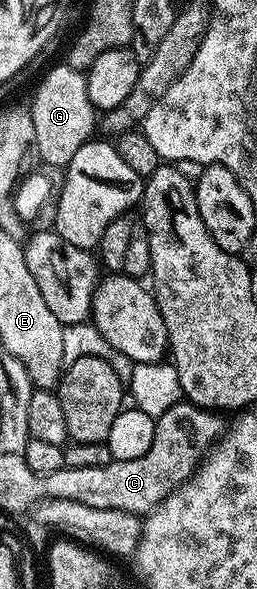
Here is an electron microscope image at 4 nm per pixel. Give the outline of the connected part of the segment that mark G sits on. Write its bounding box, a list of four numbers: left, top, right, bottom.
[28,64,96,167]

